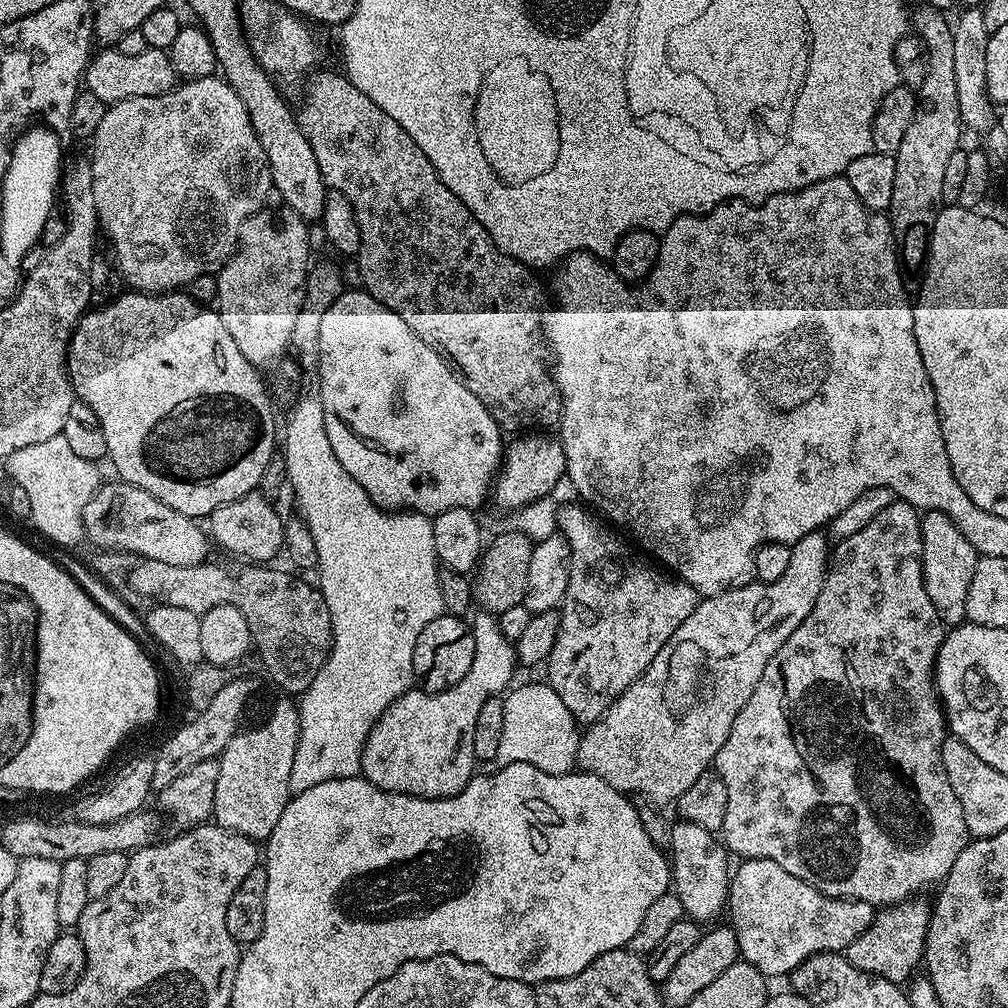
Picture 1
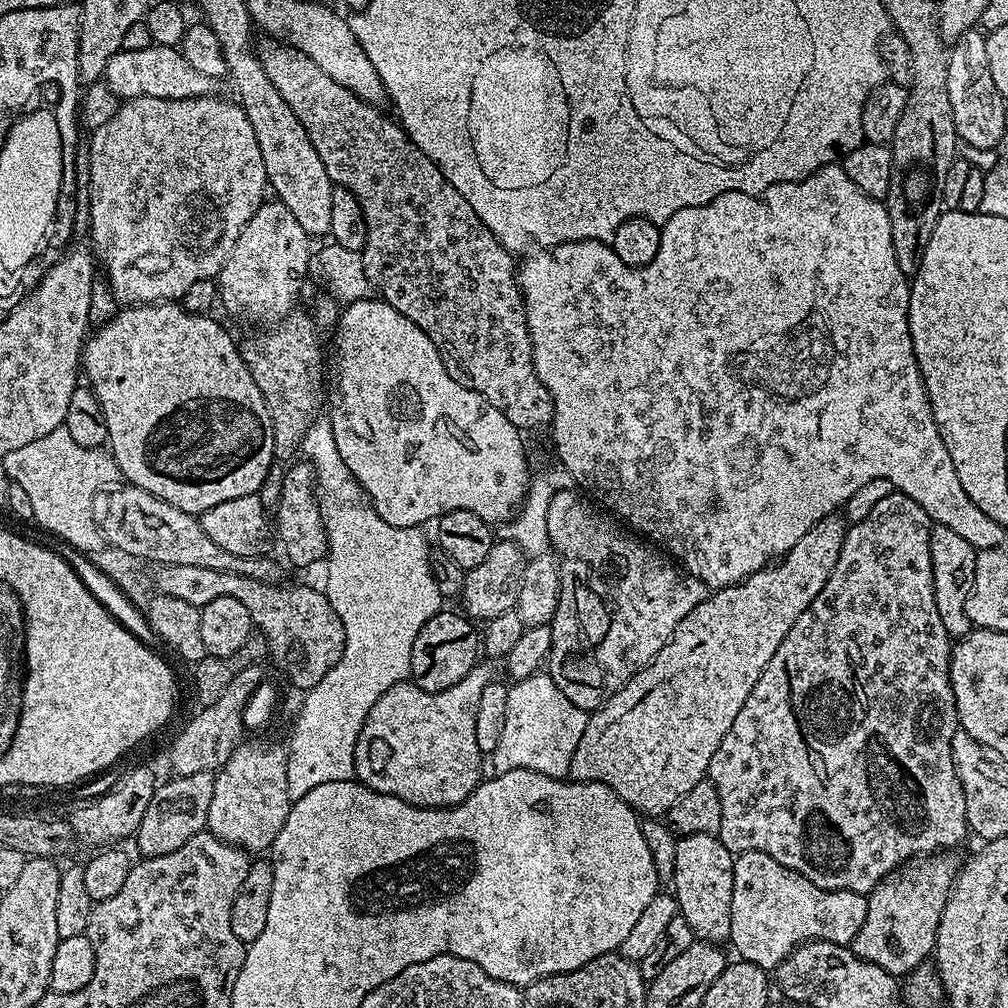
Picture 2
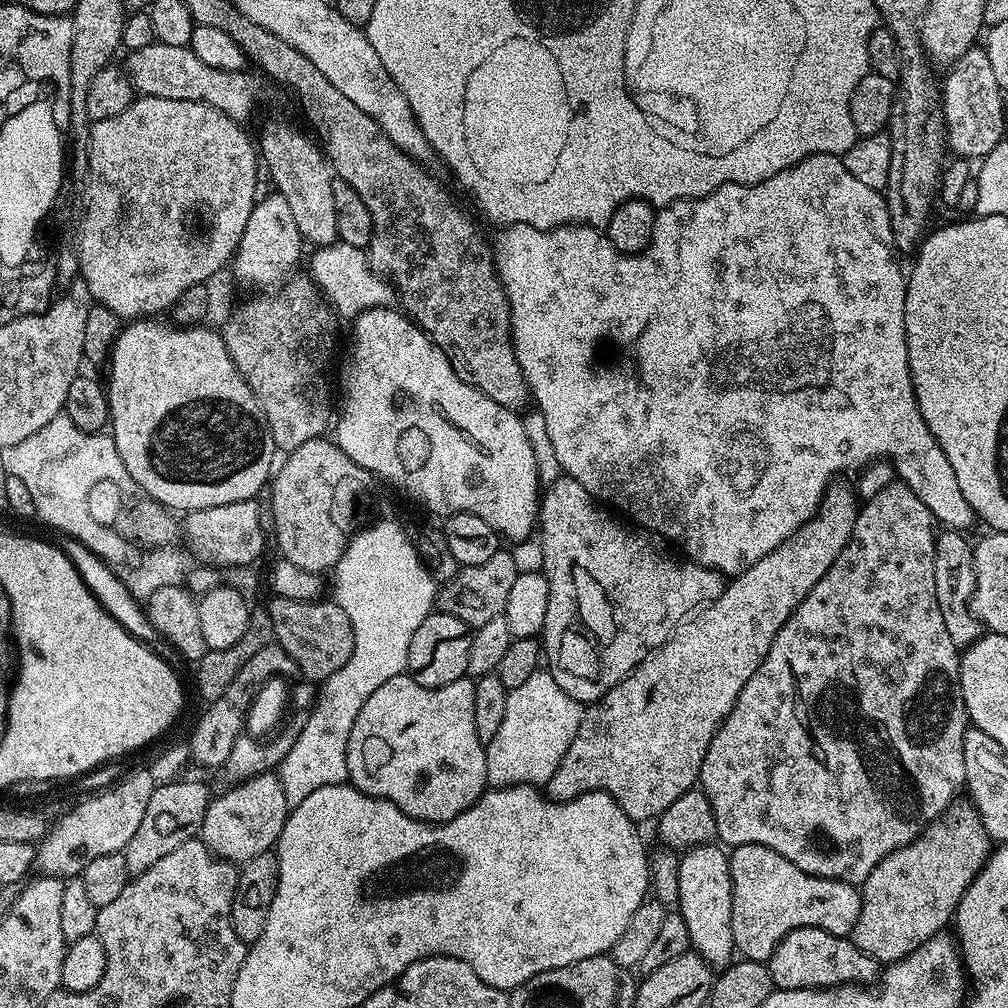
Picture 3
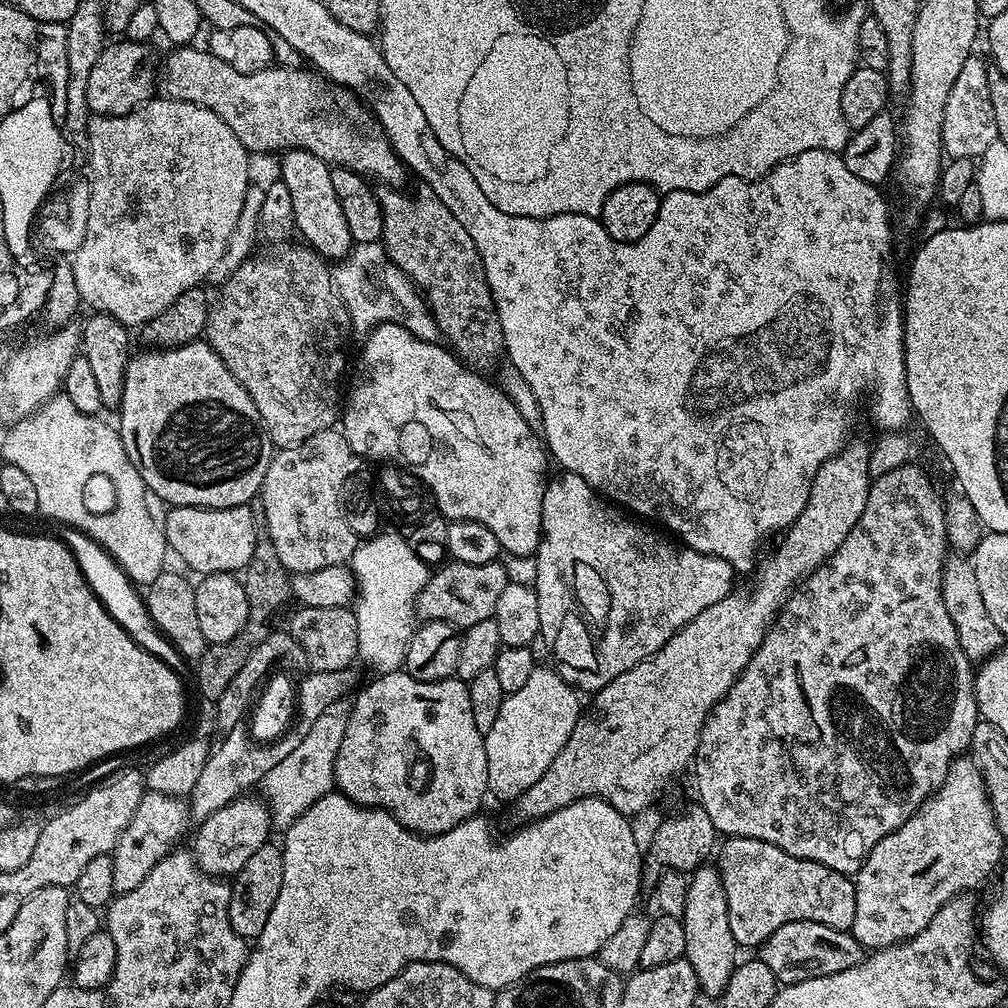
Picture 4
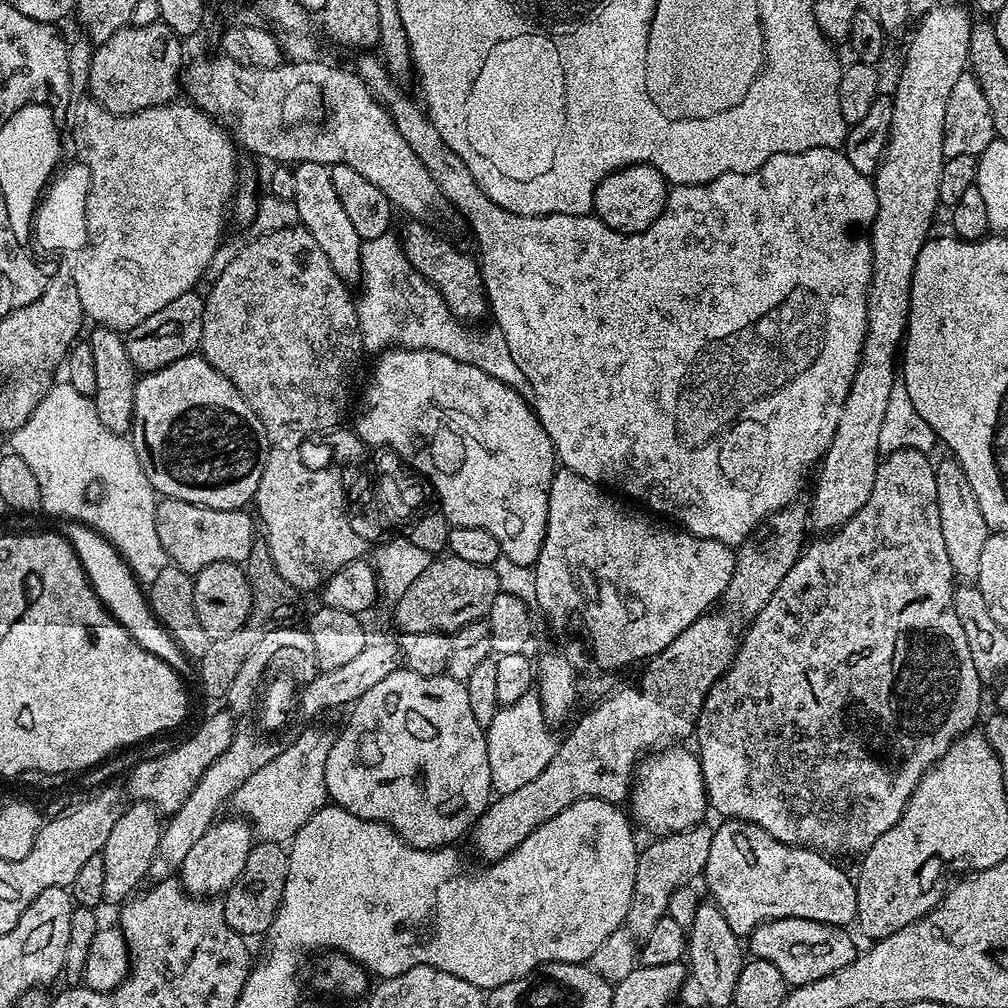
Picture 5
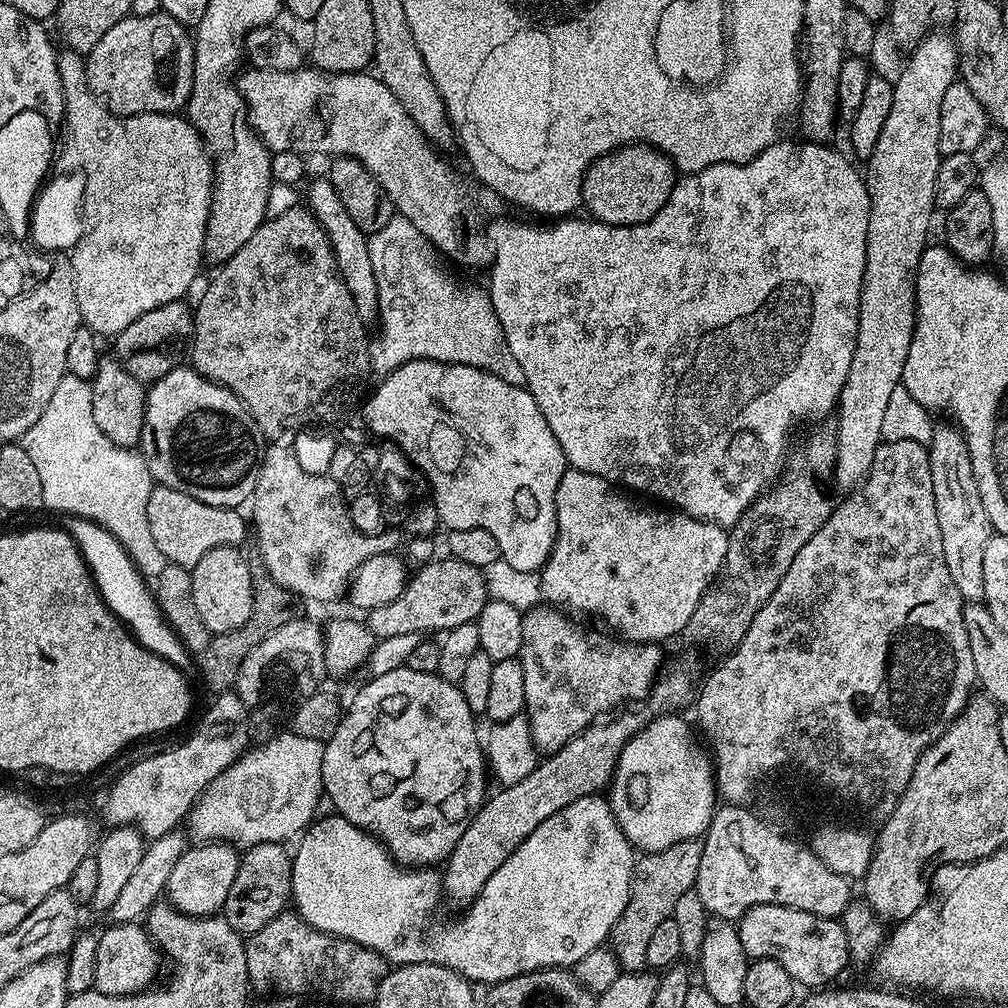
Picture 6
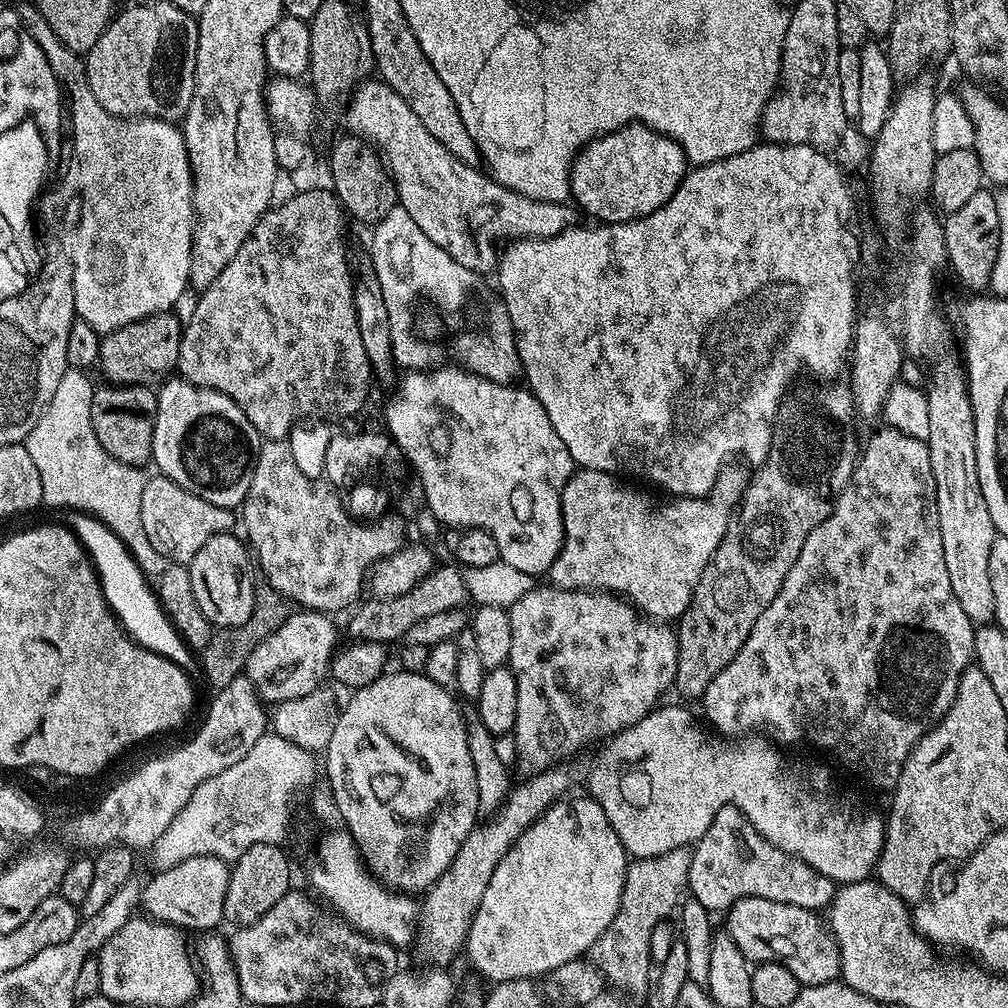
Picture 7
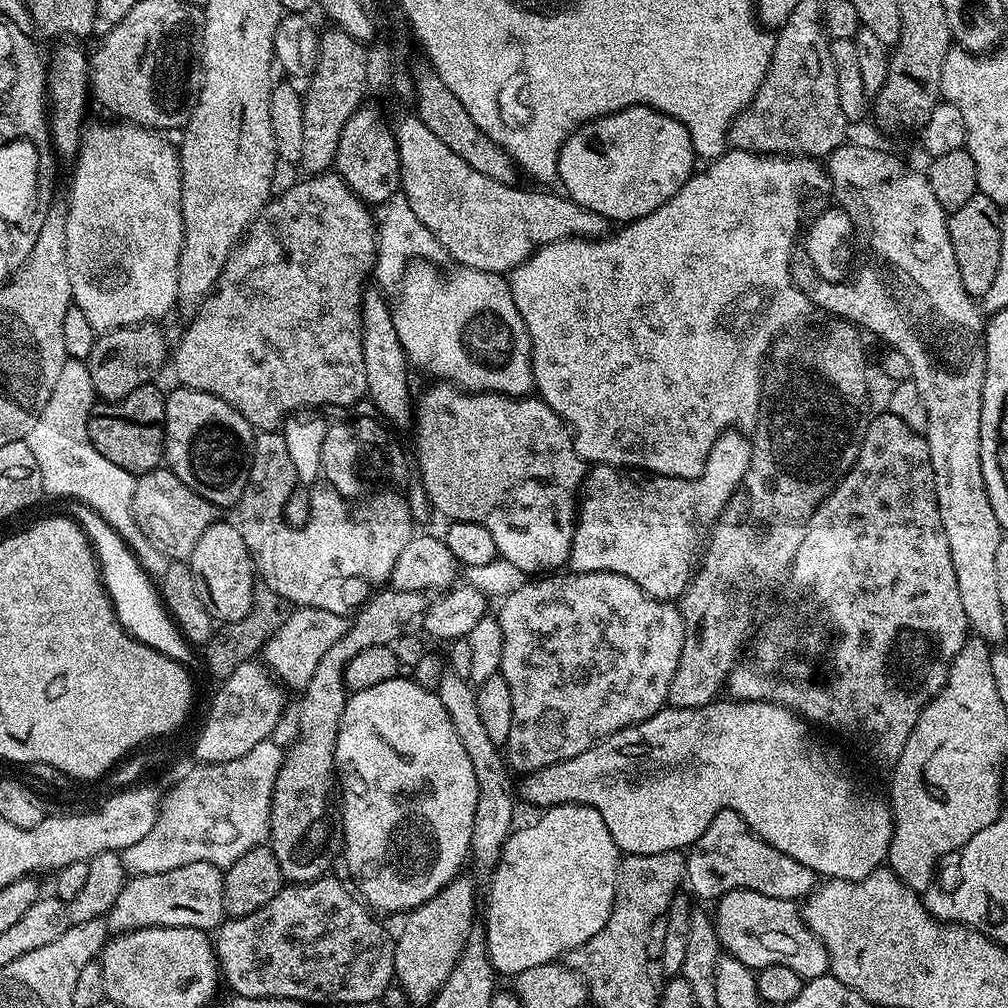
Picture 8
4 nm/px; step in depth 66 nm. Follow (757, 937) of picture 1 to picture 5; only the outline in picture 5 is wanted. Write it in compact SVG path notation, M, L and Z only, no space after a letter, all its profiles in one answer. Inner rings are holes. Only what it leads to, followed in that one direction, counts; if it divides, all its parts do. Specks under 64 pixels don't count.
M725 819L720 825L715 825L710 842L710 858L706 858L702 883L712 895L709 896L711 903L720 907L730 930L734 930L734 934L741 938L751 936L758 925L778 918L806 918L823 924L848 926L856 918L856 882L832 860L835 859L812 848L795 848L778 842L778 838L745 820Z

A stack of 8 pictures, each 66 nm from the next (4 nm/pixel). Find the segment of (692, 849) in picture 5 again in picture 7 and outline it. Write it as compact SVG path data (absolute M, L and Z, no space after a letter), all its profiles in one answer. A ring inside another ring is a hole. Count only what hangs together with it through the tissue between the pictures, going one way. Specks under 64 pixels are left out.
M686 847L657 856L641 856L629 863L618 914L614 922L606 926L598 942L594 942L590 953L592 963L600 967L605 981L617 993L629 992L632 996L647 997L654 976L650 933L654 931L654 926L658 926L658 922L669 919L679 909L682 897L688 892L691 861L692 848Z

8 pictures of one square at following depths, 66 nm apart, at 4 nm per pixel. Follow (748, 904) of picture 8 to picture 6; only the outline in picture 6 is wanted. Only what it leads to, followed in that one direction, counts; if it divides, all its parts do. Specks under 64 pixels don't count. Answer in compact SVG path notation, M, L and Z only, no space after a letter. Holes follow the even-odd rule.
M763 904L754 906L738 921L742 946L752 960L773 960L786 966L786 974L797 985L805 984L808 990L820 990L836 980L850 964L848 939L843 923L830 916L806 914L788 906Z

